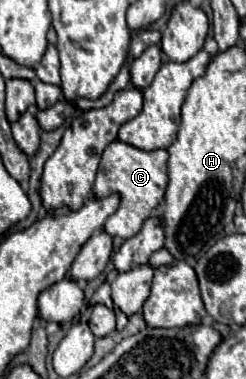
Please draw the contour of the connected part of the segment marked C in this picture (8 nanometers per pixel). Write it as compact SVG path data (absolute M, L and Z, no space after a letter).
M122 141L110 143L102 153L102 161L100 161L96 181L92 187L92 193L98 199L108 197L112 193L120 195L118 211L110 215L110 219L106 219L104 231L110 237L120 237L120 239L130 239L132 235L136 235L142 223L150 215L154 215L156 207L162 203L166 185L168 185L168 151L164 149L140 151Z

